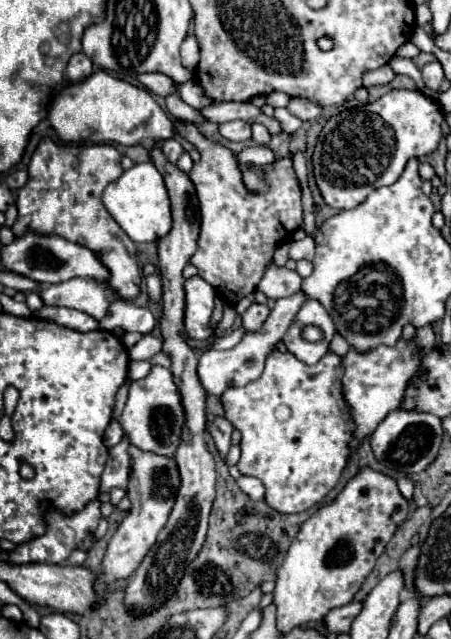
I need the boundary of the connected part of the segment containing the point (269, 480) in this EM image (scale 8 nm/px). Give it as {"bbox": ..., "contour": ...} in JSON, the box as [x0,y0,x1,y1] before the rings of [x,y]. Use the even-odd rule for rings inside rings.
{"bbox":[221,351,353,513],"contour":[[[273,351],[273,353],[269,353],[269,357],[265,361],[265,371],[257,381],[251,381],[245,387],[227,389],[223,393],[223,397],[221,397],[223,407],[225,407],[225,419],[229,419],[231,425],[237,427],[241,431],[241,435],[243,435],[241,437],[241,459],[239,459],[237,467],[239,467],[239,471],[243,475],[253,475],[253,477],[263,481],[263,485],[265,485],[265,501],[267,501],[269,507],[277,509],[279,513],[301,513],[301,511],[311,509],[315,503],[319,503],[335,487],[335,483],[339,481],[339,477],[341,477],[341,473],[343,473],[343,469],[347,465],[349,449],[345,449],[345,441],[349,441],[349,433],[353,433],[353,421],[349,421],[349,409],[345,409],[345,401],[341,397],[341,373],[343,373],[341,357],[337,357],[331,351],[315,365],[307,365],[307,363],[299,361],[293,353]]]}

